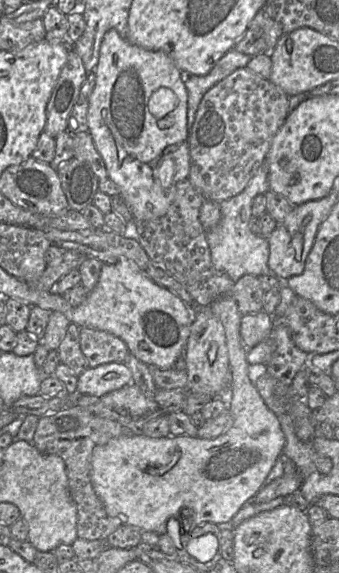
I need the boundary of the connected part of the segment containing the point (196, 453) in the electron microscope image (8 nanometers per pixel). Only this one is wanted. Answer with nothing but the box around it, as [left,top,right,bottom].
[91,295,286,535]

